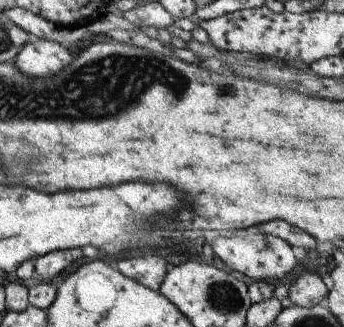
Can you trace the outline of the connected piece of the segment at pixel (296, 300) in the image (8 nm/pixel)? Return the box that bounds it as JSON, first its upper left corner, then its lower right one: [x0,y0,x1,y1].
[287,272,326,308]

